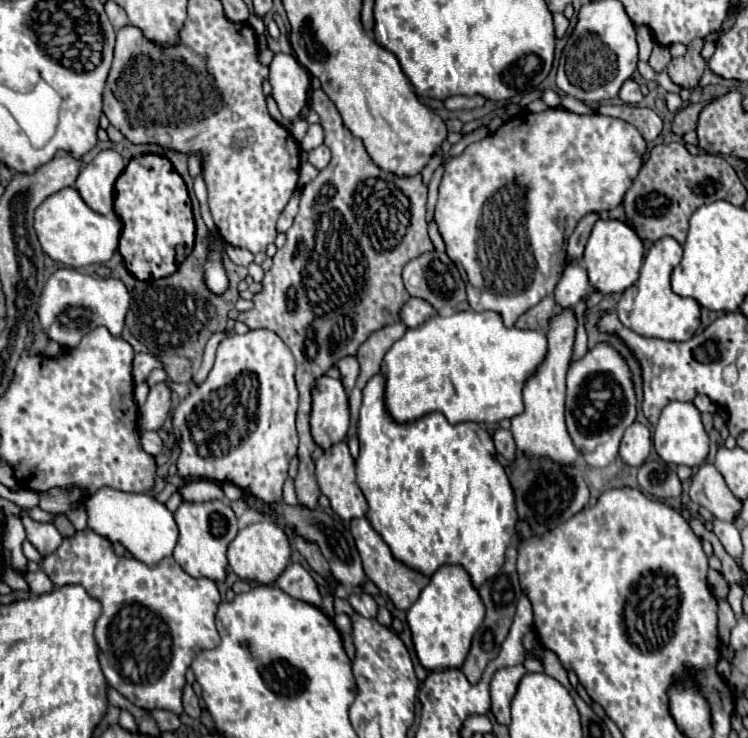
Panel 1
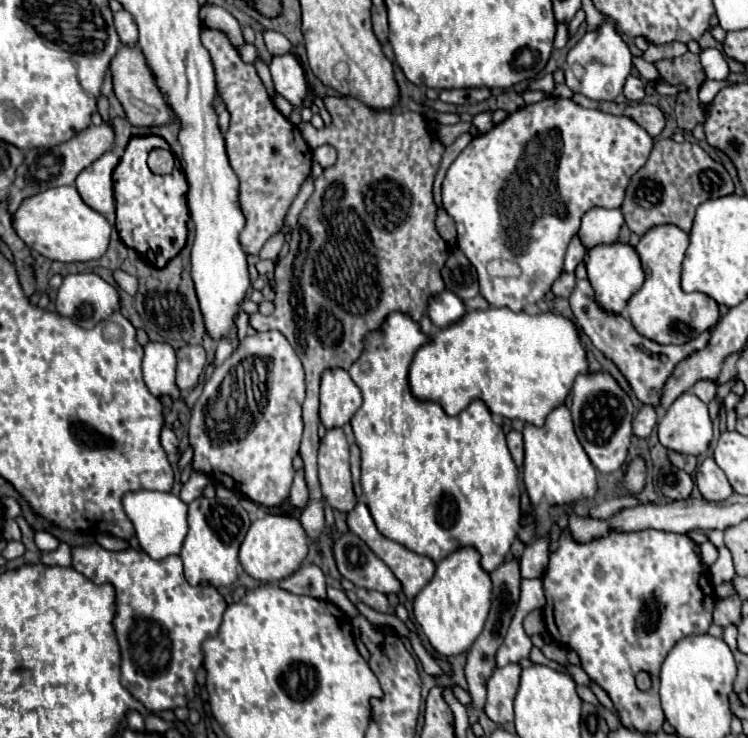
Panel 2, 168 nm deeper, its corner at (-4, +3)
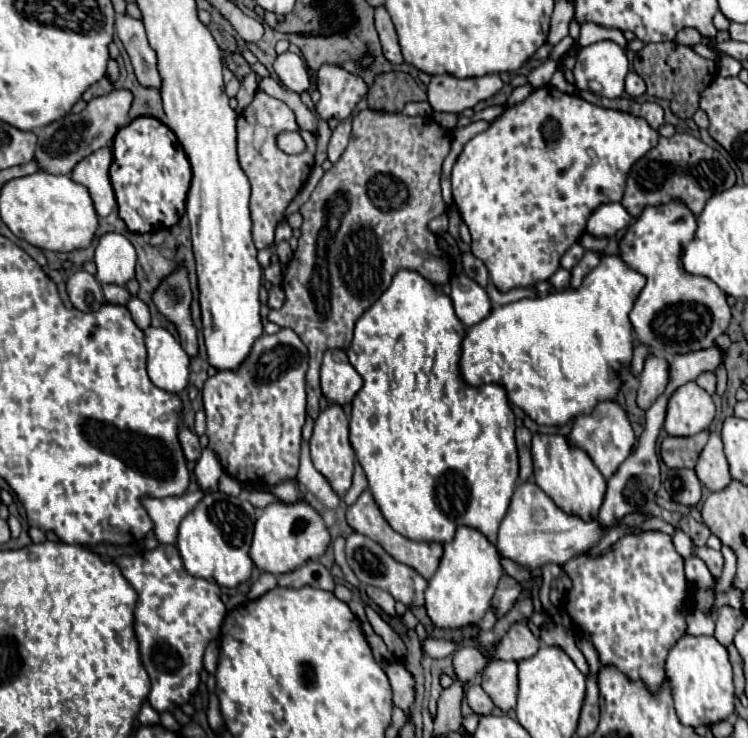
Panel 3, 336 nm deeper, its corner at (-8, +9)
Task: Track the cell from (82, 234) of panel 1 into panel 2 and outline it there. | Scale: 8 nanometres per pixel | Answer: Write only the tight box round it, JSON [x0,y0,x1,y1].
[12,185,112,263]

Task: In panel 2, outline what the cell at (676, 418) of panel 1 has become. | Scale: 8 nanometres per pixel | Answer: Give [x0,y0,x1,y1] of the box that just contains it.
[658,393,712,455]

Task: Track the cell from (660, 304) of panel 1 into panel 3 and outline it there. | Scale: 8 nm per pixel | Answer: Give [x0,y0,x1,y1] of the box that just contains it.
[620,201,730,355]

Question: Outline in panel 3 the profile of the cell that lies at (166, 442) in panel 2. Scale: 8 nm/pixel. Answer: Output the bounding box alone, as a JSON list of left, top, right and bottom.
[178,427,200,461]

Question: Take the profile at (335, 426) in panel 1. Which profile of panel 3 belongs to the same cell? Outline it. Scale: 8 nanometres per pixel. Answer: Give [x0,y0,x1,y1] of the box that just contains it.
[322,349,362,405]

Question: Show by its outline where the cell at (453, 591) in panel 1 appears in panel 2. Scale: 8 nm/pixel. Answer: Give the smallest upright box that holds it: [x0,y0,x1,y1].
[414,547,492,657]

